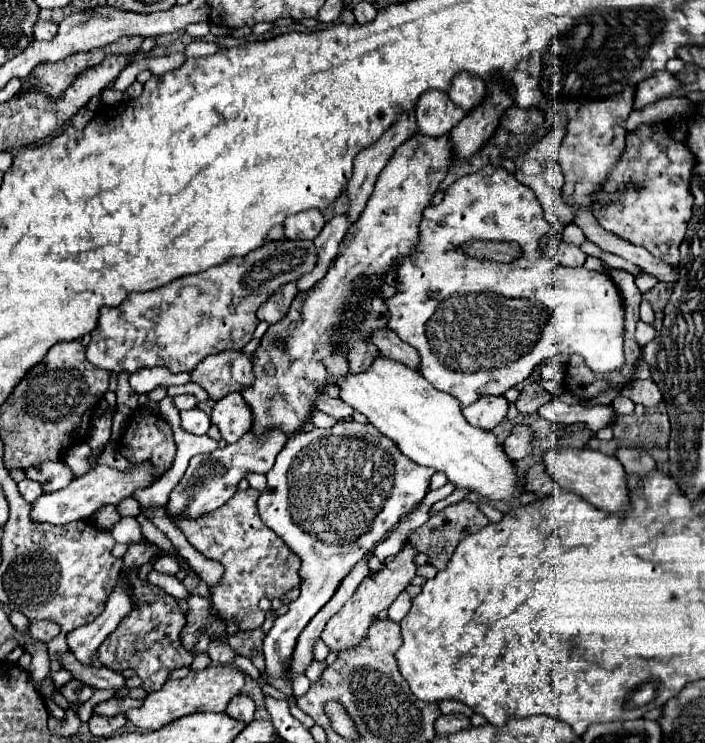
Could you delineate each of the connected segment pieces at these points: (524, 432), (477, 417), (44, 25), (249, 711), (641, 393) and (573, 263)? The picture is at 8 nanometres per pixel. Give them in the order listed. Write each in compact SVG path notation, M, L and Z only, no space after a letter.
M515 426L511 436L505 440L503 444L503 450L505 454L511 458L511 460L521 460L525 458L527 454L533 452L533 446L531 446L531 430L527 426Z
M479 398L471 406L463 408L463 418L481 430L493 430L507 414L507 400L499 398Z
M39 20L35 24L35 40L53 40L57 36L57 24L49 20Z
M237 694L235 698L231 698L231 702L227 704L227 710L225 710L231 718L237 718L237 720L243 720L243 722L251 722L253 720L253 714L255 714L255 704L253 700L247 696L247 694Z
M633 378L633 382L627 384L621 390L621 394L631 398L635 404L643 404L645 408L655 408L661 402L659 388L655 386L653 380L637 380L637 378Z
M561 242L555 248L555 258L559 262L559 266L567 266L567 268L579 268L585 264L585 254L581 252L581 248L577 244L565 244Z

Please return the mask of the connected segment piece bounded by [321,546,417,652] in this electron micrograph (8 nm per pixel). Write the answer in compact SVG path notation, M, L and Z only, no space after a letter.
M405 546L405 548L403 548L391 562L387 562L379 572L369 574L369 576L359 584L359 588L355 590L355 594L345 602L345 606L343 606L335 616L329 618L329 622L325 624L325 628L323 628L323 632L321 632L321 638L323 638L323 642L325 642L331 650L341 652L343 648L347 648L347 646L357 646L357 644L363 640L363 634L367 634L367 628L369 628L369 624L373 622L373 618L375 618L383 608L389 608L391 602L409 586L411 578L415 576L415 570L417 570L417 566L415 566L415 562L413 562L415 554L417 554L417 550L413 552L411 546Z

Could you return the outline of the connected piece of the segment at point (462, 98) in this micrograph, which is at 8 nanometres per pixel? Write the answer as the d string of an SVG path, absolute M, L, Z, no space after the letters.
M459 72L457 76L453 76L451 88L449 88L447 94L449 94L451 102L457 108L469 112L475 104L483 102L483 98L485 98L485 82L475 74Z

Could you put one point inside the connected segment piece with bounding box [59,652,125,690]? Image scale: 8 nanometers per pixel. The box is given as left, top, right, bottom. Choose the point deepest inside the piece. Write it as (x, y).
(95, 676)

